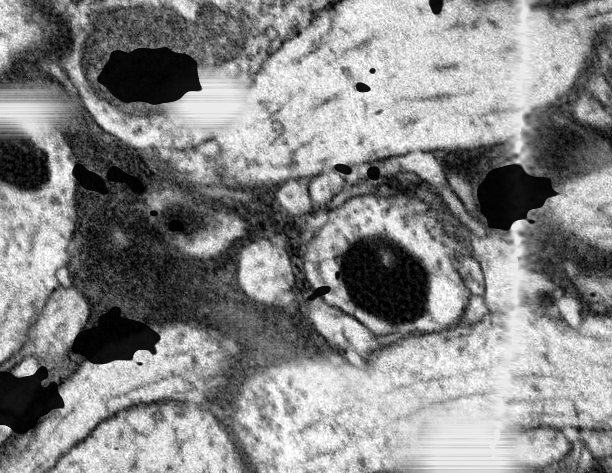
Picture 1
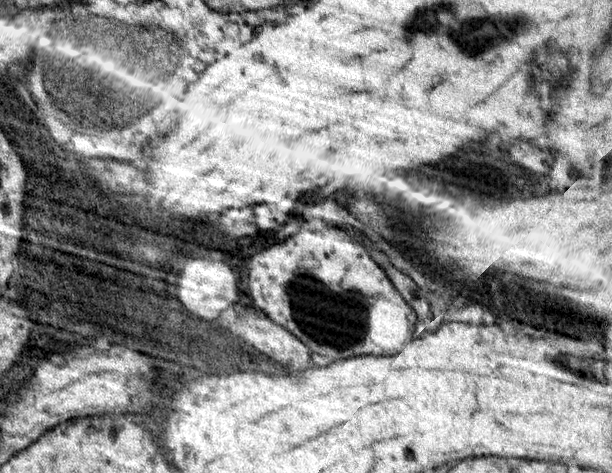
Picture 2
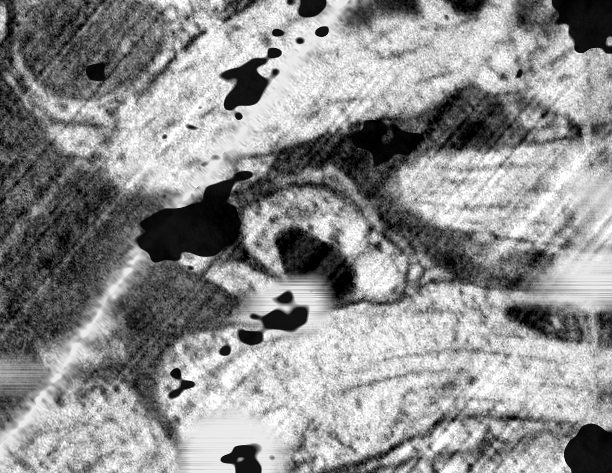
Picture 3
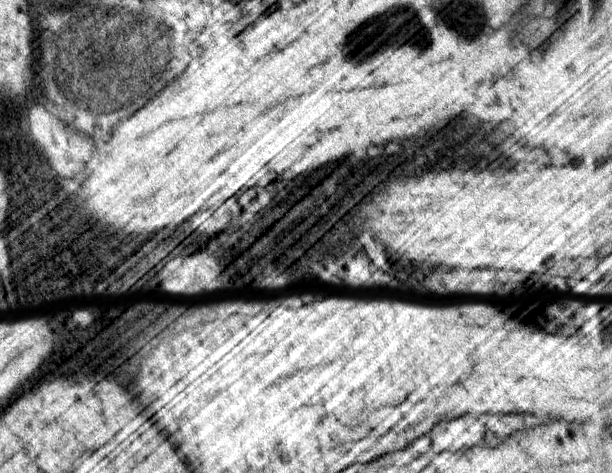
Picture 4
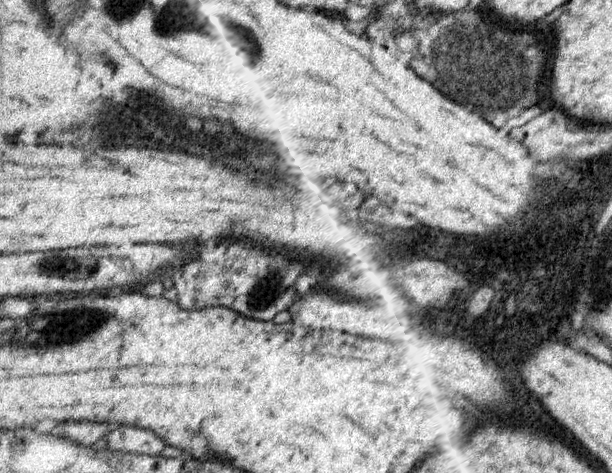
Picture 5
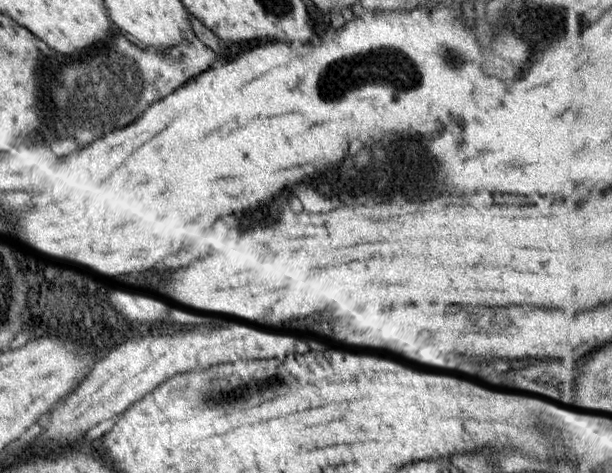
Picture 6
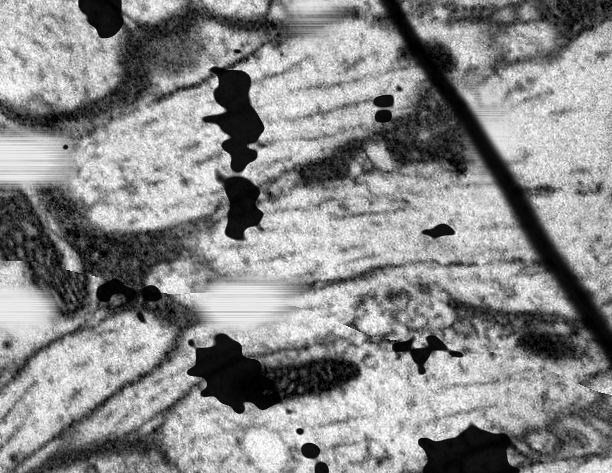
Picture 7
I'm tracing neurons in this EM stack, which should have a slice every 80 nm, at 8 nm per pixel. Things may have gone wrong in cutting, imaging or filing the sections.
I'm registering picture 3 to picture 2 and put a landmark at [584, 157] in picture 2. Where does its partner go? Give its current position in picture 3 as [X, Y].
[585, 107]

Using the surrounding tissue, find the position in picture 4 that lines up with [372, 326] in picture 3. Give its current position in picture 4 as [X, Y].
[373, 318]

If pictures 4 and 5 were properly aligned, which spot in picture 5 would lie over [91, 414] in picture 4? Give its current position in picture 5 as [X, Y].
[501, 454]

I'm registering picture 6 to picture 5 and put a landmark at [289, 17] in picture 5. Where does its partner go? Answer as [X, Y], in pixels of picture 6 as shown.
[296, 48]

